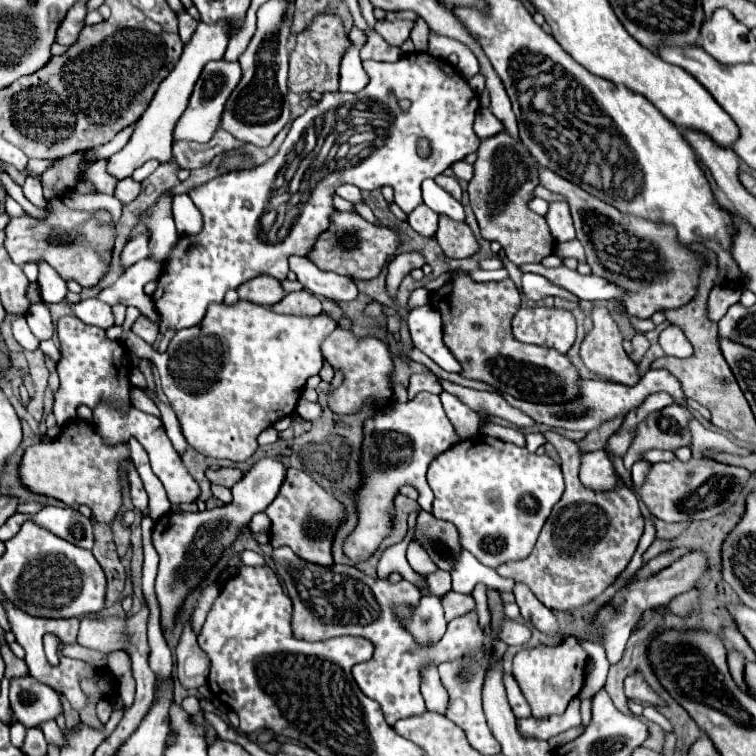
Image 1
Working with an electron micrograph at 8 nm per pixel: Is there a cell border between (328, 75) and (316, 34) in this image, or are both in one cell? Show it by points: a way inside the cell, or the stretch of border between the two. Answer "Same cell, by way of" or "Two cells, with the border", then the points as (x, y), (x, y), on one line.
Same cell, by way of (331, 68)

